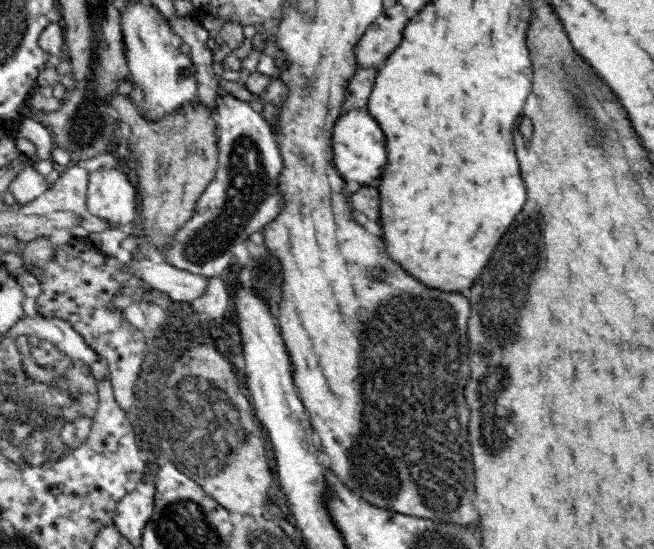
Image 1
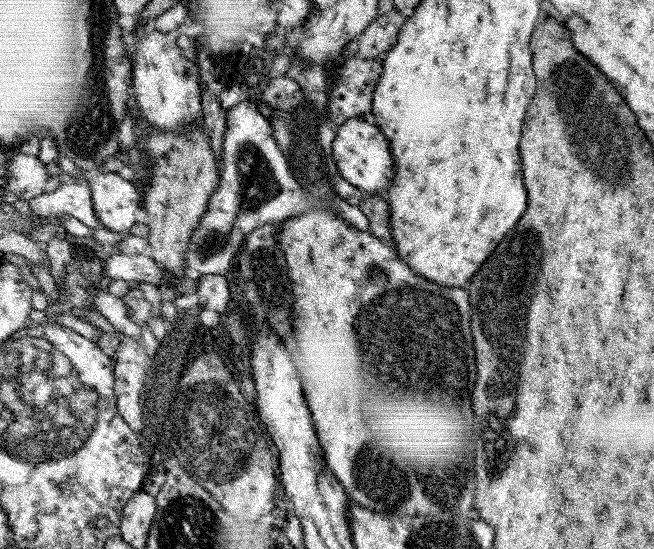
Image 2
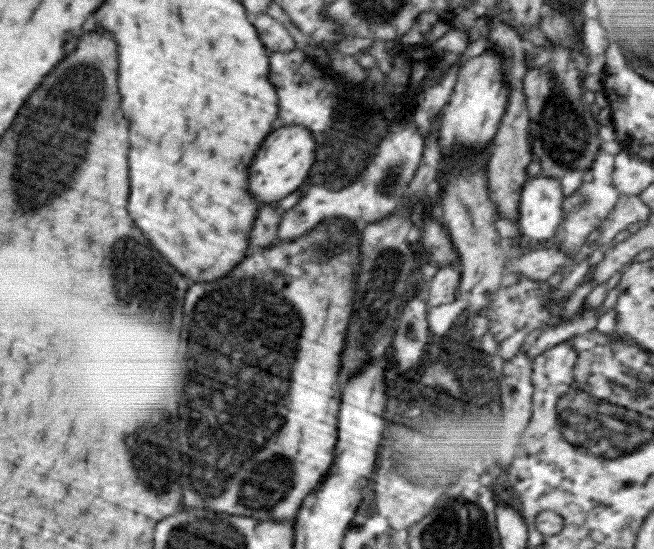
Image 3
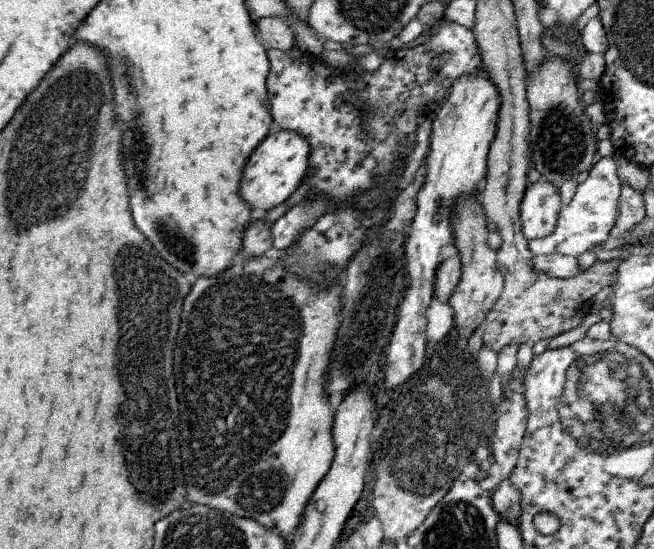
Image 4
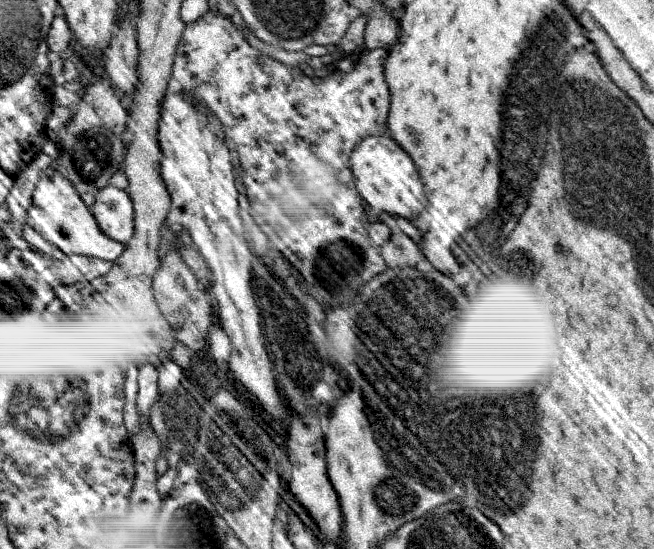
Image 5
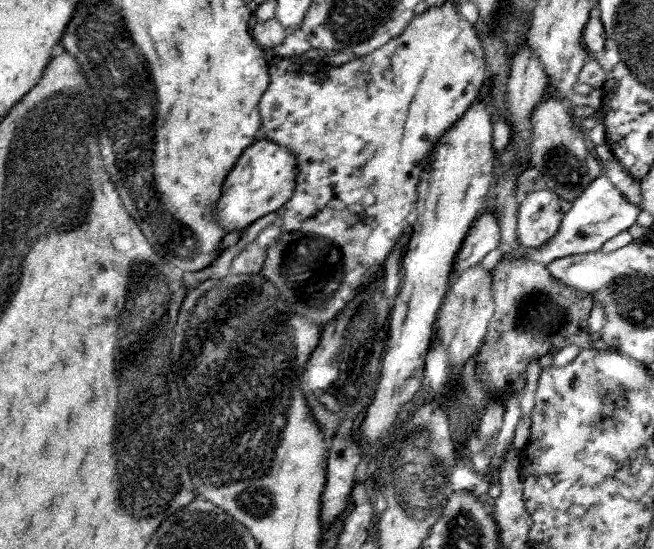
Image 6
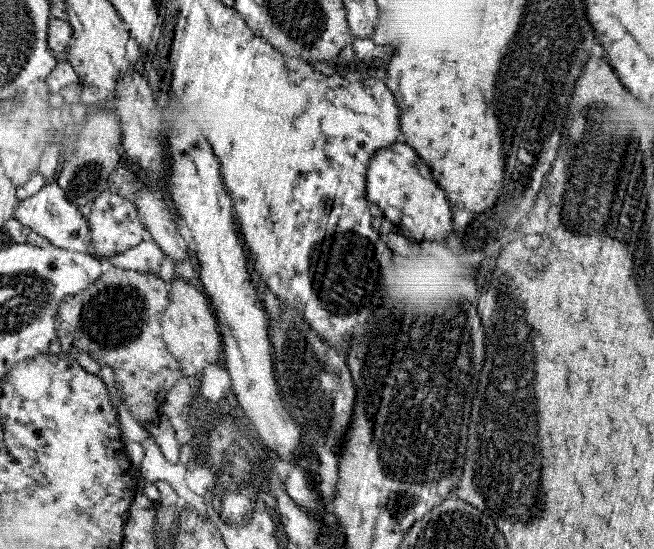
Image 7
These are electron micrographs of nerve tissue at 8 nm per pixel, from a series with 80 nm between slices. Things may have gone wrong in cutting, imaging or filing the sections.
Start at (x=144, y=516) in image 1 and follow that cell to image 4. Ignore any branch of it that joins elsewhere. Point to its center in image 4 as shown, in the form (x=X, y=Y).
(x=509, y=545)

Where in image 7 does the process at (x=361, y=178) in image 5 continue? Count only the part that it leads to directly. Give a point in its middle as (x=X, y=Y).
(x=401, y=184)

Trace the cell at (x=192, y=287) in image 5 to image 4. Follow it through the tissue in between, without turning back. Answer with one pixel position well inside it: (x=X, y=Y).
(x=481, y=281)

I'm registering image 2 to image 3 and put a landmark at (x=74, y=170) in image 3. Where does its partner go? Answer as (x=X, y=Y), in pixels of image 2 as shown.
(x=579, y=170)

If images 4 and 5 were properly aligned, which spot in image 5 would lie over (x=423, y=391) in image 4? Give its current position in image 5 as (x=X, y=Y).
(x=230, y=391)

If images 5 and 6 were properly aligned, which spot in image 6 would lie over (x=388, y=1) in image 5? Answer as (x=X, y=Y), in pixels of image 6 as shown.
(x=265, y=1)

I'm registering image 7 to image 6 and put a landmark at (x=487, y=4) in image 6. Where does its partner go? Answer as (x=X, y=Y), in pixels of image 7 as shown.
(x=166, y=4)

